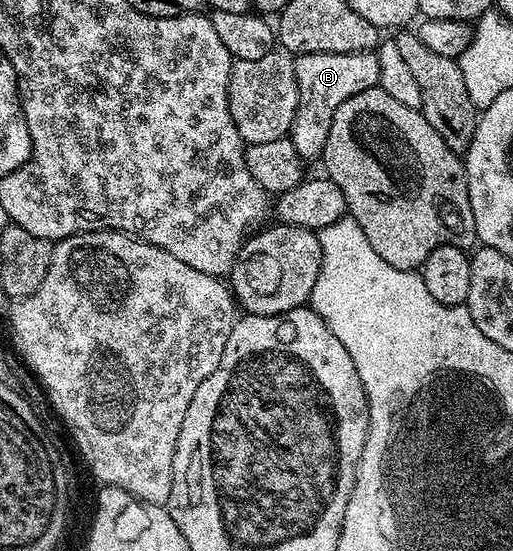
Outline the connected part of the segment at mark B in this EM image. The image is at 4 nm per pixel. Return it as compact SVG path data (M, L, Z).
M371 51L362 53L310 53L295 56L298 97L290 138L304 161L319 160L326 149L326 137L334 117L334 109L354 93L377 86L380 82L378 57Z

